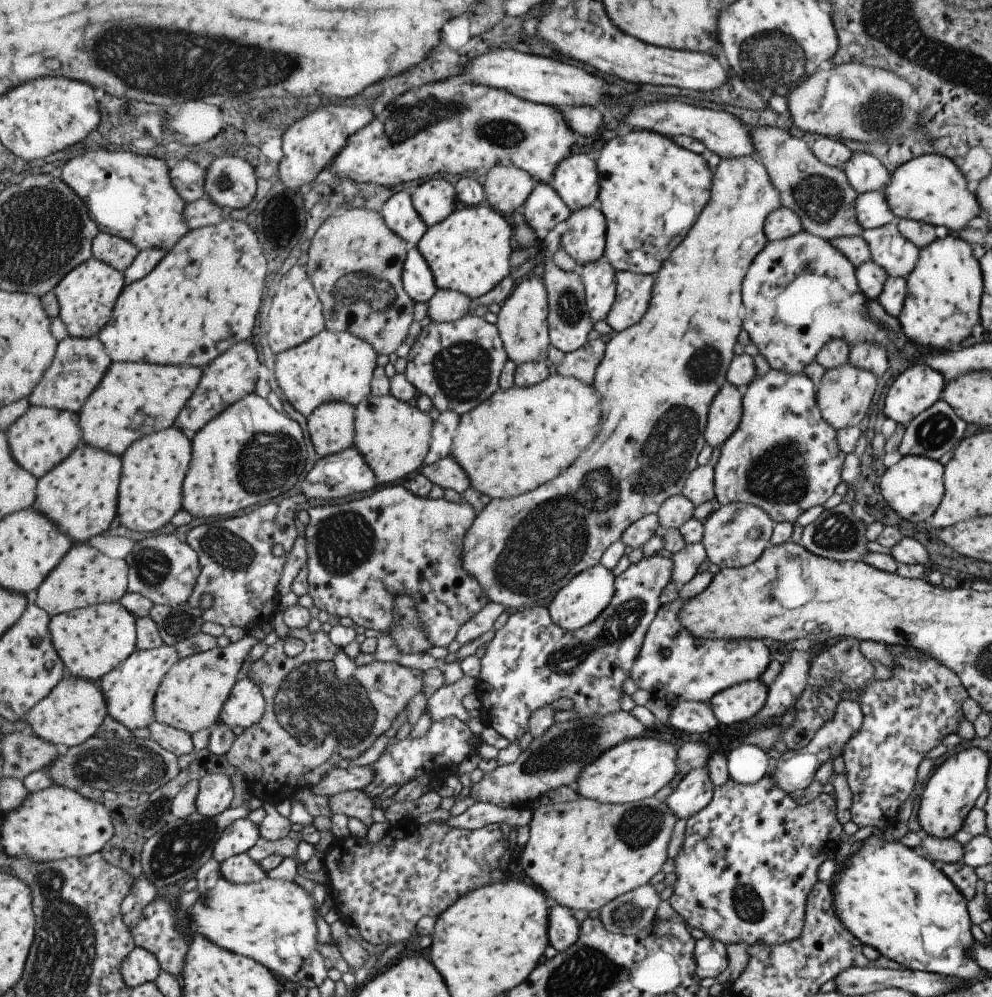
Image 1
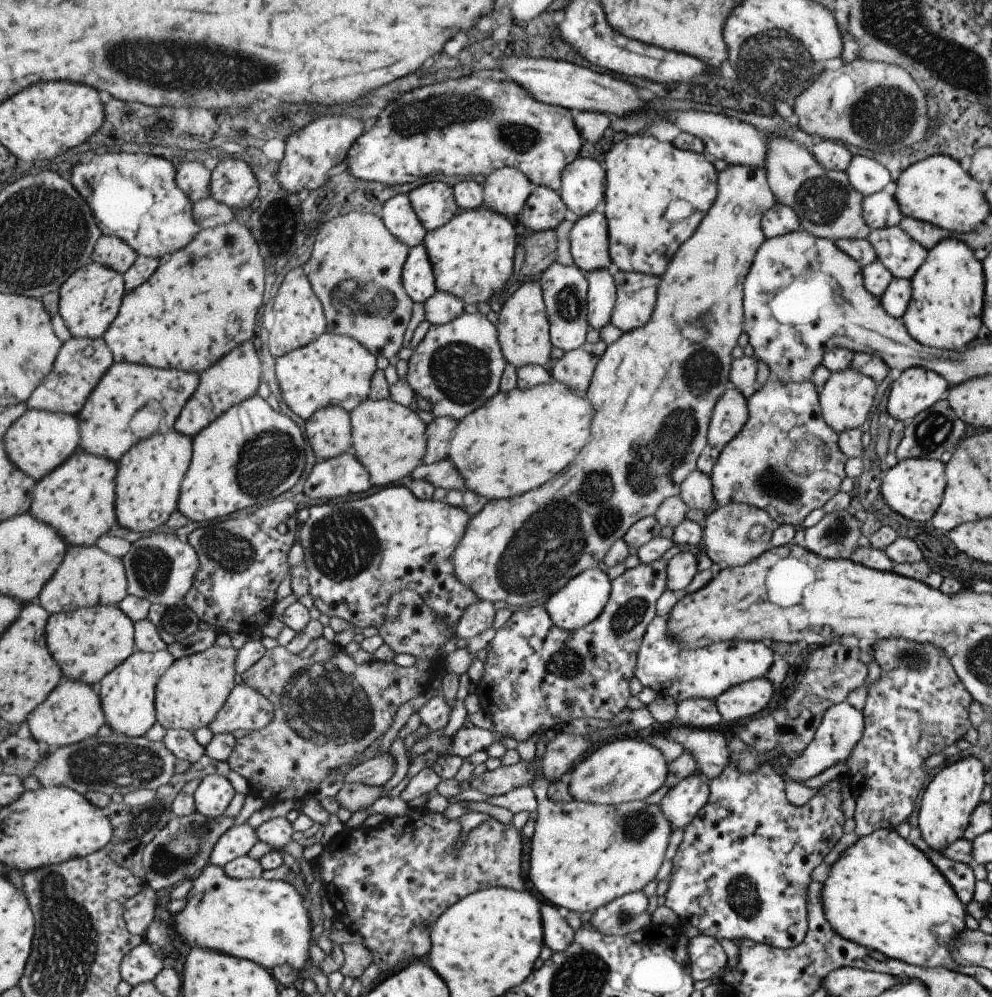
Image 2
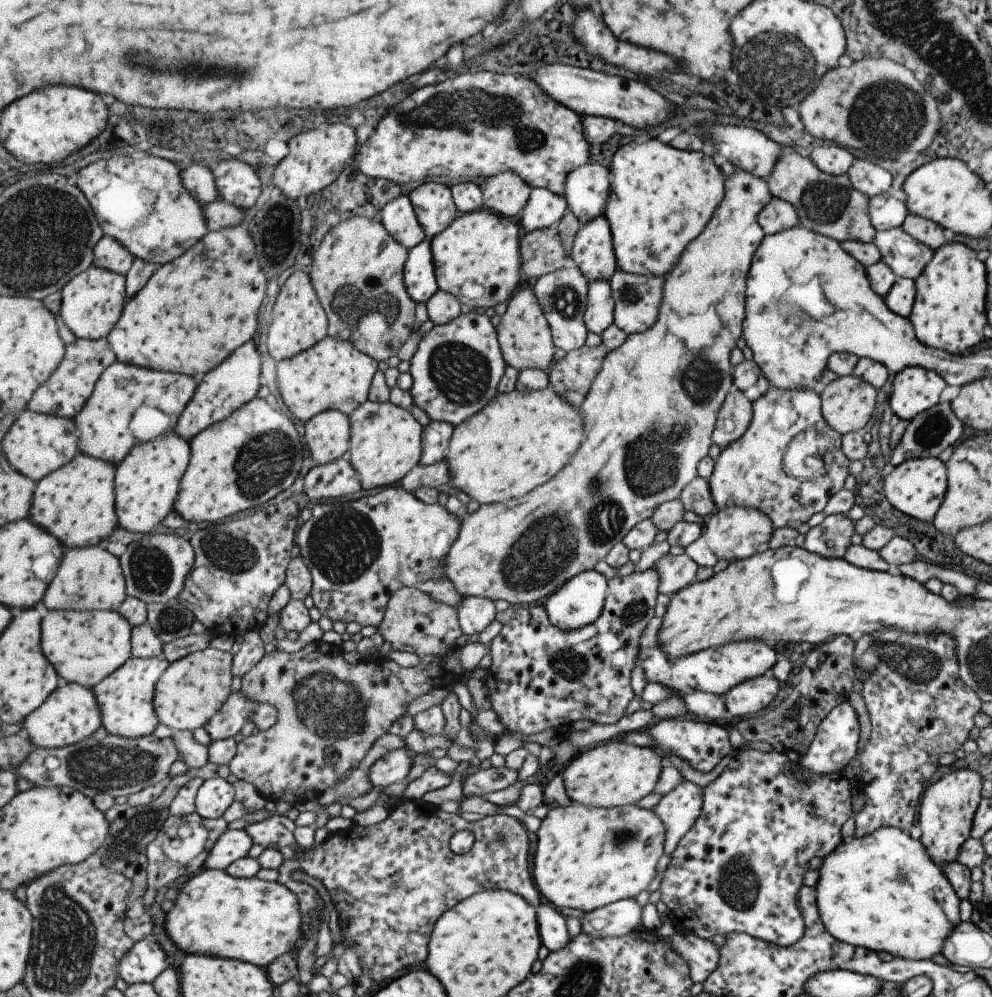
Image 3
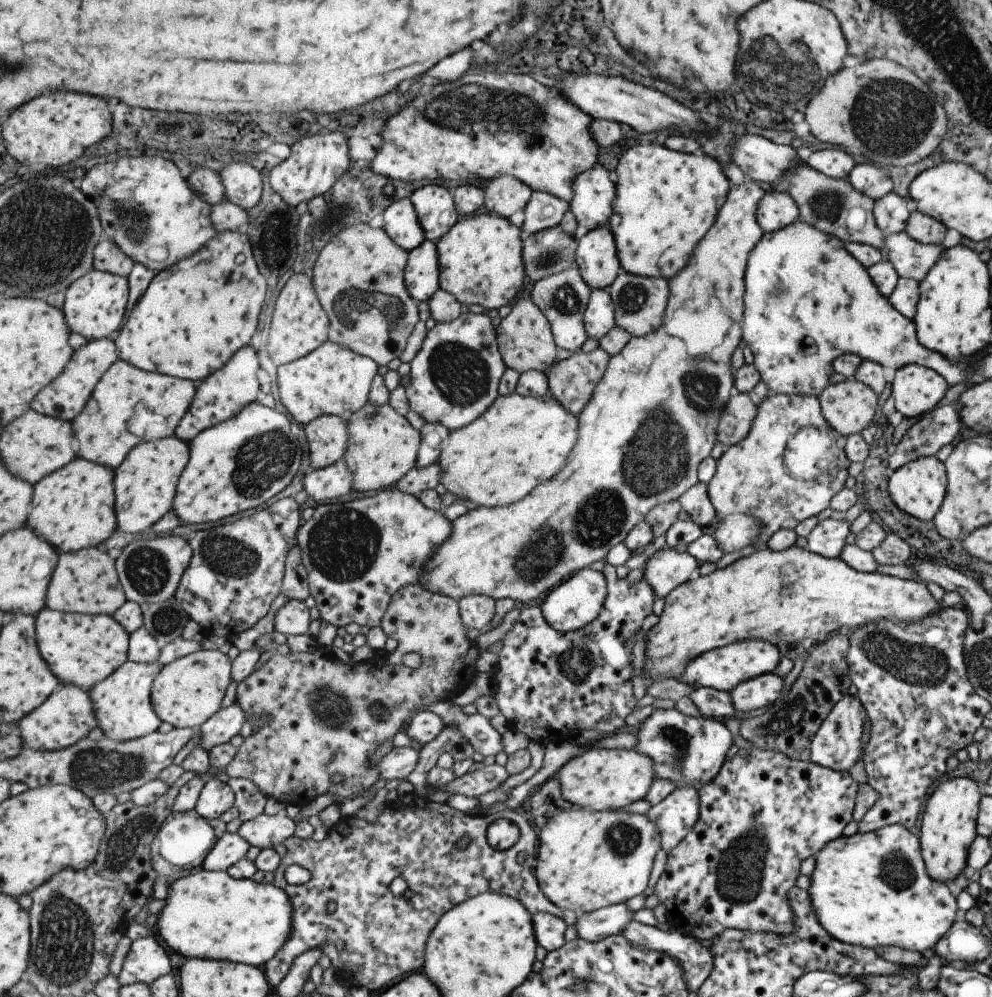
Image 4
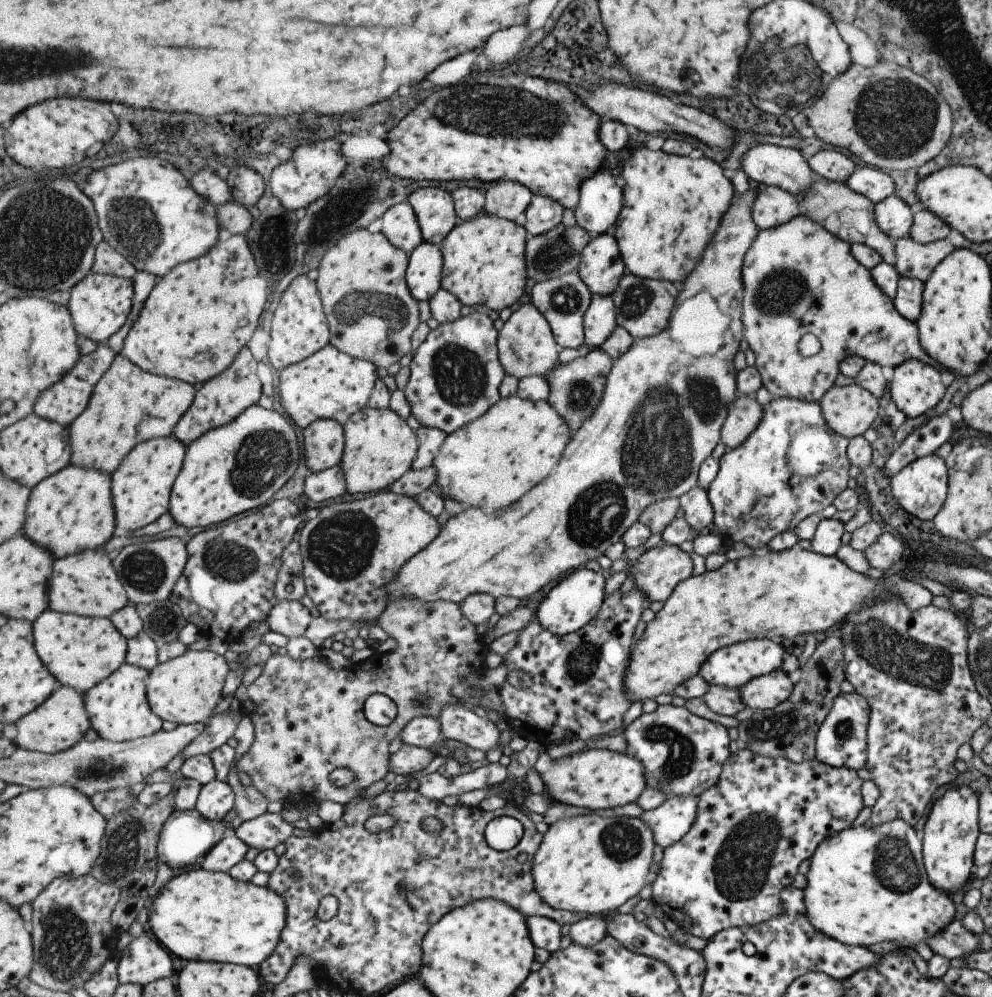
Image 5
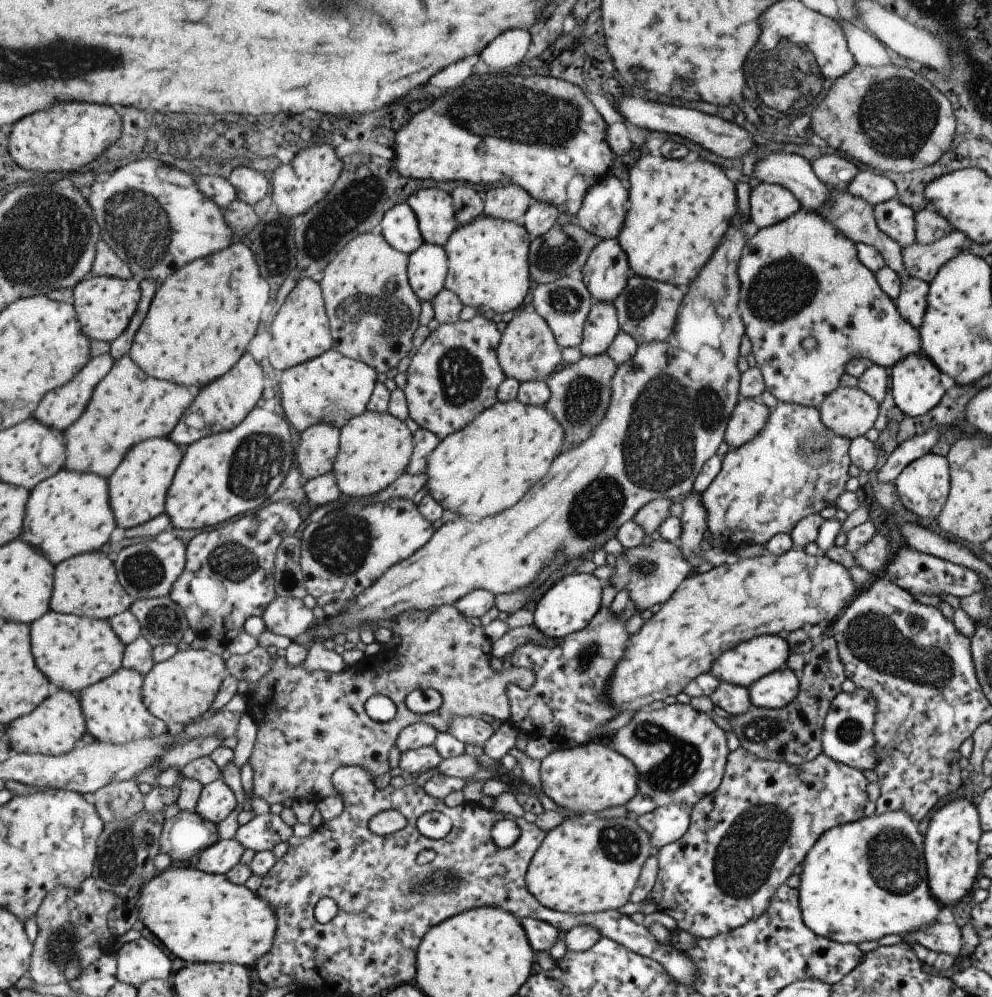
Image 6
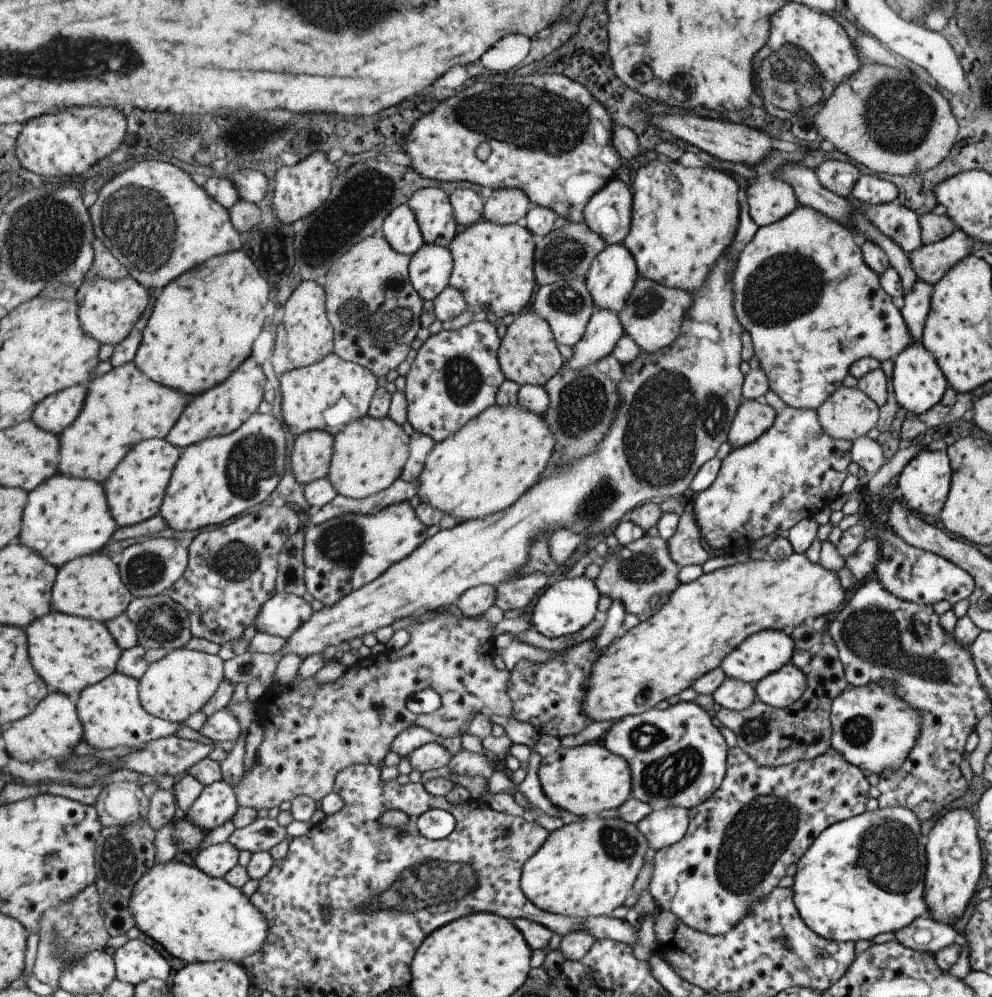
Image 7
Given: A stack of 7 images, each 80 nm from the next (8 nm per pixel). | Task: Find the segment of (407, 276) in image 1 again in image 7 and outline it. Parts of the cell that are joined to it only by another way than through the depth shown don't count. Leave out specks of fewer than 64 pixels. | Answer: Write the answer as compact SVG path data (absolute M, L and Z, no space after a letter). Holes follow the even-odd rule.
M425 244L413 254L410 280L424 301L435 301L450 286L453 256L449 247Z

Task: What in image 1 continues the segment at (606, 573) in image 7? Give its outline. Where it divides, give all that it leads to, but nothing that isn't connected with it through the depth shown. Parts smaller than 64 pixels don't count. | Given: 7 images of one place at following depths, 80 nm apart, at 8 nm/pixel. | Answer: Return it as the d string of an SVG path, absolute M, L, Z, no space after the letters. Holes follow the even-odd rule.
M701 543L684 544L672 557L673 568L671 582L676 588L681 588L697 573L697 568L703 561L707 561L704 547Z

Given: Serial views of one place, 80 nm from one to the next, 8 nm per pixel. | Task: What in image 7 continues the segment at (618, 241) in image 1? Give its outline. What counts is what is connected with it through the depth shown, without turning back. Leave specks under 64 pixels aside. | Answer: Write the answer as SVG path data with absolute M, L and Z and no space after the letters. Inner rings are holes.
M657 160L650 161L645 168L641 166L633 184L633 224L623 244L633 253L641 277L669 288L693 293L699 290L708 278L709 271L721 259L721 254L731 245L739 222L737 194L742 190L743 183L739 178L735 180L719 170L705 166L683 168L675 161L675 164L667 164L665 170L663 168L665 163L657 164Z

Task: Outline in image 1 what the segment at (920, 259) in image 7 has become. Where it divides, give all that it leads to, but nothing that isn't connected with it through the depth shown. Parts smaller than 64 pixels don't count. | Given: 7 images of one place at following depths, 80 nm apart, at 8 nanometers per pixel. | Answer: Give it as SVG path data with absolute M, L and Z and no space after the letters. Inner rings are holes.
M895 223L863 230L860 238L867 244L870 261L883 268L889 277L907 276L914 270L920 250L901 237Z

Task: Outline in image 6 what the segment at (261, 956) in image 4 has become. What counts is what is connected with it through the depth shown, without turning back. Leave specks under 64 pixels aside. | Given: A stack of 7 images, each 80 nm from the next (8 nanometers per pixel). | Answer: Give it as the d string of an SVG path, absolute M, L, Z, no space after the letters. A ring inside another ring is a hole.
M199 867L174 868L156 874L139 895L140 920L165 948L187 963L237 963L246 967L265 956L276 939L278 918L274 908L244 885L236 885L227 875L206 873Z

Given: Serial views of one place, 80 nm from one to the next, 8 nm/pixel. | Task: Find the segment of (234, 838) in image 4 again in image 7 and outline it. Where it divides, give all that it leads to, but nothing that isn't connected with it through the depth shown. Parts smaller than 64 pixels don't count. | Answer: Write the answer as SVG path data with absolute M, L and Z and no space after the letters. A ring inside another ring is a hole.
M231 842L215 844L200 849L196 857L196 866L211 877L224 878L239 865L239 852Z

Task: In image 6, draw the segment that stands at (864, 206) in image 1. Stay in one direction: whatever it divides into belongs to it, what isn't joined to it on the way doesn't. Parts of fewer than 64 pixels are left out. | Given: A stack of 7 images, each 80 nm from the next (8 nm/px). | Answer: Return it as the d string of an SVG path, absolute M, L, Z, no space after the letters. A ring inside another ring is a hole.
M897 198L876 204L872 207L876 227L905 248L915 242L914 211L901 204Z

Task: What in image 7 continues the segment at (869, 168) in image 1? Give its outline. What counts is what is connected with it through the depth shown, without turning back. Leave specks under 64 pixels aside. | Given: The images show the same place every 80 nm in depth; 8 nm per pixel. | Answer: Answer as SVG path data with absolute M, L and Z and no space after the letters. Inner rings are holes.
M860 174L851 188L850 197L863 204L885 204L897 201L898 192L892 182L873 176Z

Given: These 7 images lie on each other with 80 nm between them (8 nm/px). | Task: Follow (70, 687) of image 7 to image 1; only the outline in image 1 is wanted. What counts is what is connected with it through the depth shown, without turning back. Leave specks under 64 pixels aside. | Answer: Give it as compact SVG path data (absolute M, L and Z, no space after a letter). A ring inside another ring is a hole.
M121 602L102 603L52 618L52 642L68 675L100 682L137 650L137 618Z

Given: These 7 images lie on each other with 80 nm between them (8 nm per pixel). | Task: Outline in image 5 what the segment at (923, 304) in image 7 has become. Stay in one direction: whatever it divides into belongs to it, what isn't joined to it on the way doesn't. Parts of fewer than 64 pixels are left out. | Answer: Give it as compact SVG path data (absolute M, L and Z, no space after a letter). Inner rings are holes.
M899 277L892 305L907 320L916 322L919 318L922 303L923 283L918 278Z

